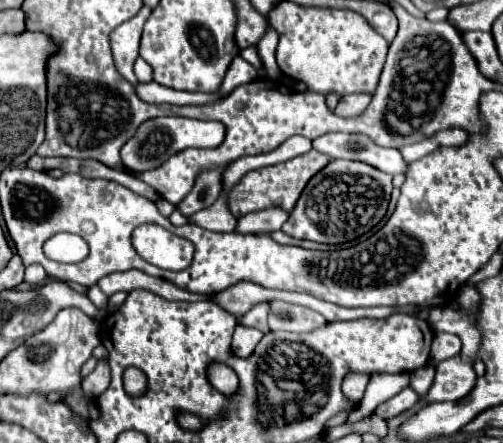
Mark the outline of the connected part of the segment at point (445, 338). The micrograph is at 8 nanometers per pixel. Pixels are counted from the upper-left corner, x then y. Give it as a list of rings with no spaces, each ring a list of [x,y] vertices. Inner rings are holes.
[[[438,333],[432,343],[432,363],[454,357],[460,351],[460,347],[462,347],[460,337],[456,337],[452,333]]]

